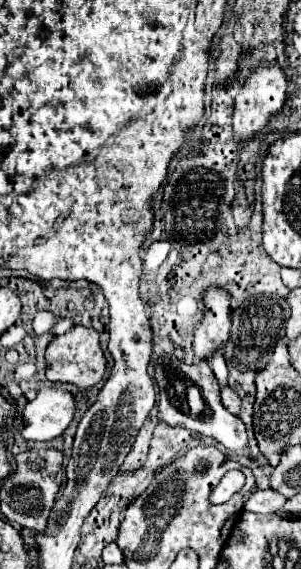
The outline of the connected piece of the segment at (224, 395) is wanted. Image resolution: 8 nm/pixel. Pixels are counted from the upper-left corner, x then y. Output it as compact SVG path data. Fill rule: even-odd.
M223 387L221 389L221 403L229 409L229 413L233 413L233 415L237 415L239 411L241 411L241 399L239 399L239 395L231 389L231 387Z

